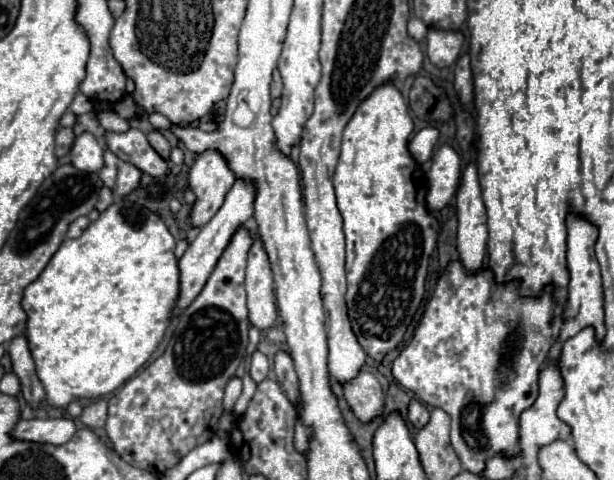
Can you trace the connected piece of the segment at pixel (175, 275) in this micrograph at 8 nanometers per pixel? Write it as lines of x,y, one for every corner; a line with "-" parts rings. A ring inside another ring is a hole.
116,199
116,201
118,203
112,203
104,213
100,213
100,217
96,221
92,221
88,225
88,229
78,239
64,239
62,245
58,247
58,251
48,261
48,265
44,267
44,271
38,275
38,279
32,281
24,289
22,307
28,315
26,337
28,337
30,351
32,351
34,363
36,363
36,373
38,373
42,385
46,387
46,399
52,407
66,407
74,399
92,399
92,397
108,395
114,389
118,389
124,381
128,381
150,359
150,355
160,345
164,331
172,319
172,311
176,307
178,295
180,295
180,269
178,269
178,259
174,257
176,239
172,237
172,233
164,225
164,221
156,213
152,213
150,209
146,209
138,203
132,203
128,199

